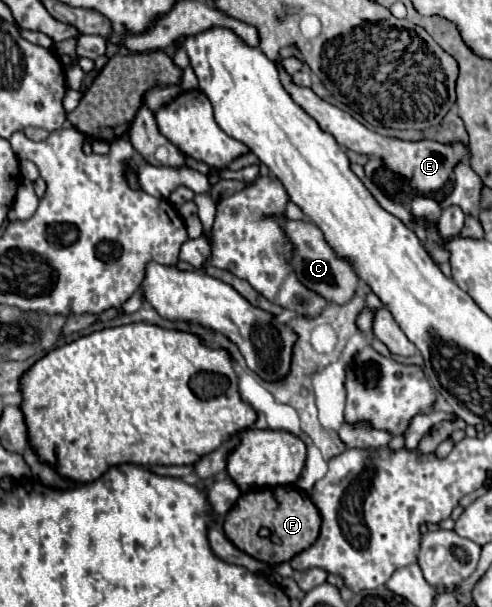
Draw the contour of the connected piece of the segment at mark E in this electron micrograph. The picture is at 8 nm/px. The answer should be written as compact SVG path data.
M280 60L275 61L275 65L279 72L280 82L284 86L284 90L292 96L292 100L306 112L310 114L318 126L332 134L334 140L348 148L348 150L354 150L358 154L366 154L366 156L376 156L376 158L382 158L386 168L390 168L392 172L398 172L402 176L406 176L410 180L410 186L422 194L428 194L428 192L434 192L438 188L444 186L444 182L452 176L452 170L456 166L456 162L460 160L466 160L470 156L468 148L464 144L440 144L440 142L434 142L434 140L420 140L420 142L404 142L404 140L398 140L398 138L386 138L386 136L380 136L378 132L372 132L368 130L366 126L362 126L358 120L354 120L348 112L324 102L322 98L318 98L310 88L302 88L302 86L296 86L290 78L290 74L286 74Z

